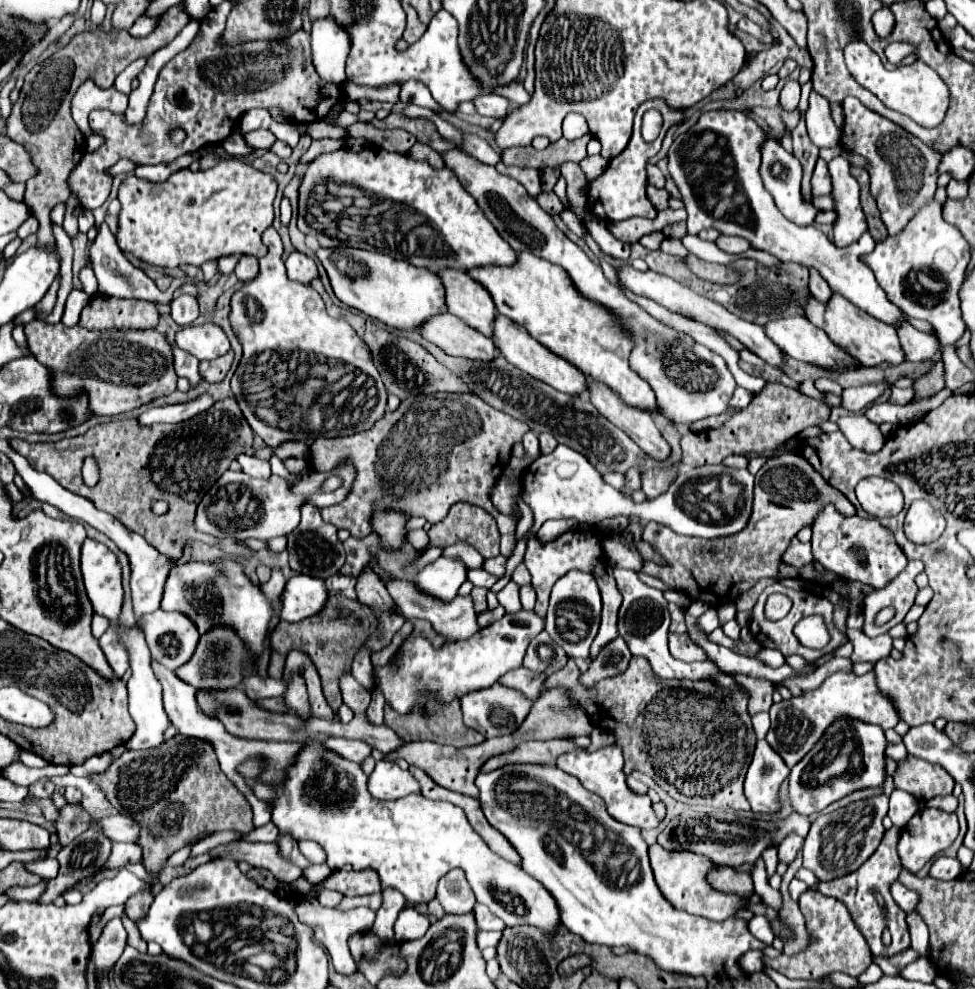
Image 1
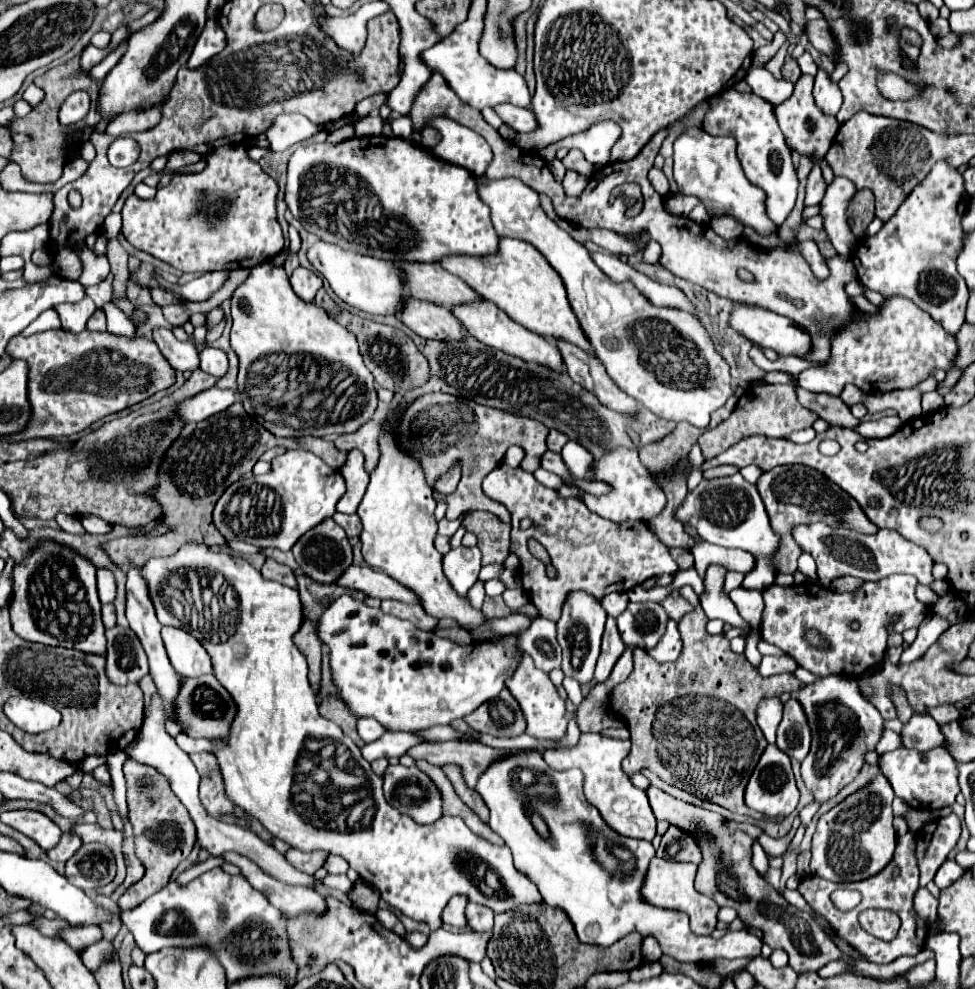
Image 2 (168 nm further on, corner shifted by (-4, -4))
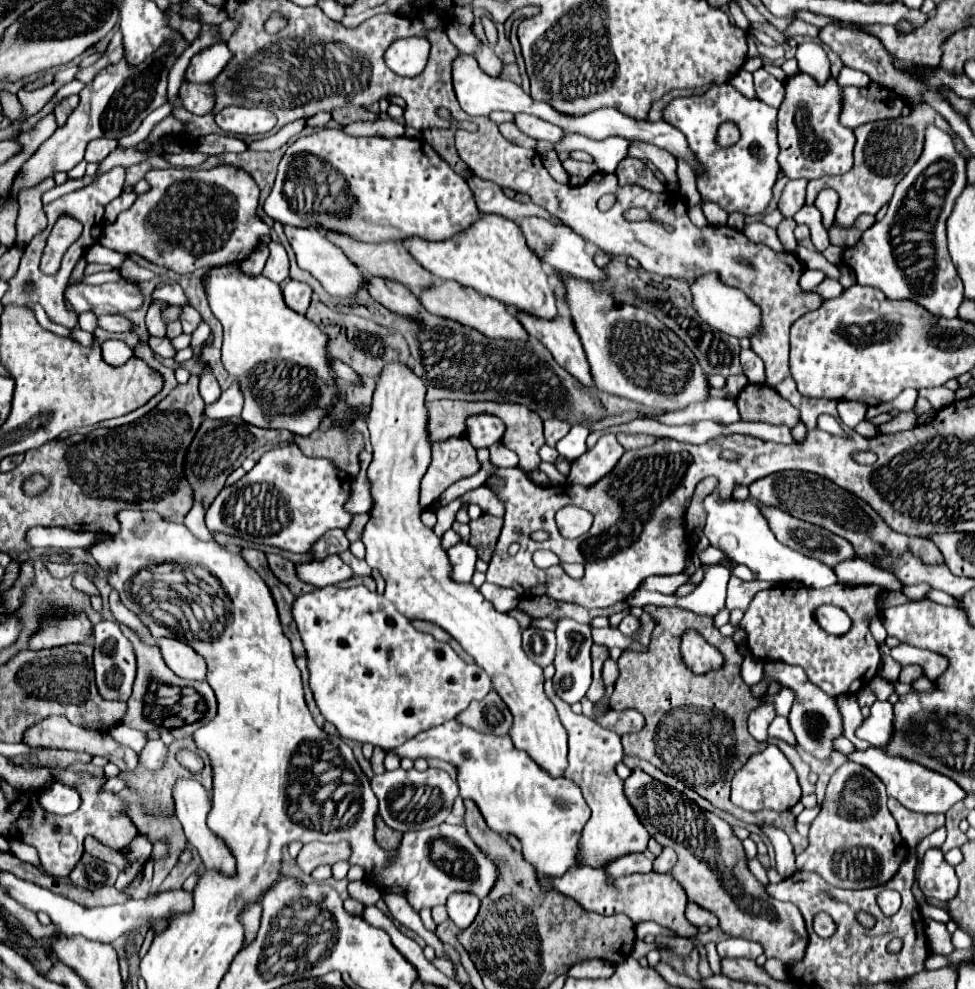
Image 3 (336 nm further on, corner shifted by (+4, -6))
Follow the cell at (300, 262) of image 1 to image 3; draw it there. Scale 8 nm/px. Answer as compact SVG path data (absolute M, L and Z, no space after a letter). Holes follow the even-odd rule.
M290 279L284 285L284 301L296 313L302 313L302 315L306 313L308 303L310 303L310 295L312 295L312 289L306 283L300 283L300 281Z

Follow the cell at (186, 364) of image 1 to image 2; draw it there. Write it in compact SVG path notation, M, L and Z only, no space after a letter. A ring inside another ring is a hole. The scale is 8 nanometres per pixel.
M156 327L154 329L154 343L162 351L162 355L168 359L168 363L178 371L194 371L198 367L198 353L194 343L178 341L170 329Z

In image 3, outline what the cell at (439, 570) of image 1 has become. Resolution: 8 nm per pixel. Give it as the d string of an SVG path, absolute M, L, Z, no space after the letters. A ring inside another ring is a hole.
M458 543L454 547L450 547L448 551L448 559L450 559L450 577L456 583L470 583L472 573L474 573L474 565L476 565L476 551L468 545L468 543Z

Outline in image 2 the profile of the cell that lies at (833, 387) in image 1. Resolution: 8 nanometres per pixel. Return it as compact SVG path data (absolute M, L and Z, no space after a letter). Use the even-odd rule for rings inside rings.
M886 297L882 305L878 305L878 313L864 313L856 309L854 319L848 325L842 325L830 337L830 357L818 365L802 371L798 375L798 385L812 393L840 395L844 385L852 383L862 389L866 395L884 395L894 389L910 389L928 379L934 371L950 371L958 353L956 337L946 333L946 329L934 321L928 313L924 313L918 305L908 301L906 297Z

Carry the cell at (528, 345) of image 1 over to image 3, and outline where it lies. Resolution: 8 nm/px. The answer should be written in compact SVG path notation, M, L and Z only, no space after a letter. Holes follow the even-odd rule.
M442 281L440 285L430 287L428 291L422 291L420 303L430 313L440 315L442 319L456 321L456 323L460 323L464 327L470 327L470 329L482 333L484 337L506 339L506 341L522 341L522 343L528 341L526 329L520 325L516 315L512 315L512 311L508 311L506 307L500 307L500 303L496 303L494 299L488 299L488 297L484 297L484 295L480 295L480 293L472 291L470 287L464 287L460 283Z

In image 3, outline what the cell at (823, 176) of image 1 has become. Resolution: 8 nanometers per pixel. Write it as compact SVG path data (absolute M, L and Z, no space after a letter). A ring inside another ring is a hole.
M792 179L784 191L782 191L782 199L778 203L778 209L786 215L792 217L804 203L806 203L806 179Z

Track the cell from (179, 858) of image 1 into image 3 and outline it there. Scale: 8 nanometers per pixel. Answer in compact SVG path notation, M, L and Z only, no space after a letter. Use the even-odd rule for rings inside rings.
M160 739L158 741L148 741L138 757L140 757L140 763L148 771L160 771L164 767L164 763L166 763L168 747Z

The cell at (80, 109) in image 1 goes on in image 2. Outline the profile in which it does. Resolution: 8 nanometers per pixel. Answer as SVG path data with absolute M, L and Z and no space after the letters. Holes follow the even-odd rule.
M76 91L72 93L72 97L68 97L60 109L60 123L62 125L72 125L80 119L86 117L90 107L90 99L86 91Z

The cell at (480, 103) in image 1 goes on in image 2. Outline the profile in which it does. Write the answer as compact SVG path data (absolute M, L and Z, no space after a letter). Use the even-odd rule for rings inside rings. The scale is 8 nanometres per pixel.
M498 105L494 107L500 119L510 125L516 133L530 133L536 129L536 117L532 109L522 109L522 107L512 107L512 105Z

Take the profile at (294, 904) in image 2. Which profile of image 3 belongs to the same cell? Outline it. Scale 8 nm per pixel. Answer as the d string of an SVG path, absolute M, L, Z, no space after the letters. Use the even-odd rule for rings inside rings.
M182 779L174 787L174 801L176 801L176 817L182 823L190 845L194 845L198 849L198 853L202 857L202 865L208 869L216 869L222 875L236 875L236 859L232 855L232 851L228 849L228 845L224 847L224 839L214 835L214 831L210 831L210 827L206 825L206 817L210 811L210 795L206 793L206 789L198 781Z

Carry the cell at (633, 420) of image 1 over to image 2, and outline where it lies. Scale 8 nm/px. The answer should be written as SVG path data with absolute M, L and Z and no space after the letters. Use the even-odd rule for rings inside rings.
M556 339L556 347L560 349L562 361L568 367L568 375L584 389L594 393L602 405L620 413L636 413L638 403L618 389L612 377L608 377L608 373L604 371L600 359L568 341Z

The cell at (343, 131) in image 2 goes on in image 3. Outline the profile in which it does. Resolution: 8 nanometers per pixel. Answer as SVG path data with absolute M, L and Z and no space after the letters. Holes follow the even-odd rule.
M378 119L372 123L350 123L348 127L344 127L344 131L348 135L378 135L378 137L402 137L404 135L404 125L400 121L394 119Z

